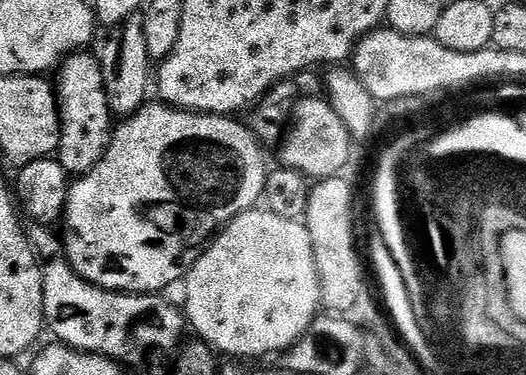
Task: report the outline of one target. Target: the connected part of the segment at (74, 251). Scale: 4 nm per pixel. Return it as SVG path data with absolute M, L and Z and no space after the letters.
M147 101L136 113L126 116L123 123L114 128L111 144L107 152L97 161L97 165L89 173L78 176L68 186L67 204L63 210L61 220L61 238L63 241L63 254L67 256L69 265L85 281L110 291L126 291L128 295L150 295L152 293L166 292L166 287L171 287L175 282L182 280L191 270L201 254L201 248L218 232L227 226L231 220L250 211L256 206L255 202L263 199L263 190L269 164L263 156L264 144L252 133L246 122L238 123L238 118L230 115L205 115L201 111L184 111L182 107L169 107L162 101Z

